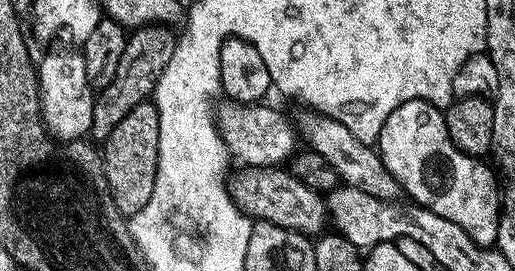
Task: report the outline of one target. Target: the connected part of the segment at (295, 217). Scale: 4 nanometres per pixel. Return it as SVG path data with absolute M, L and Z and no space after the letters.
M241 166L238 169L228 181L229 192L232 193L233 200L245 211L246 216L254 221L270 220L277 226L293 228L310 238L316 237L326 227L324 224L325 220L327 224L327 204L322 193L307 187L292 171L281 166Z

